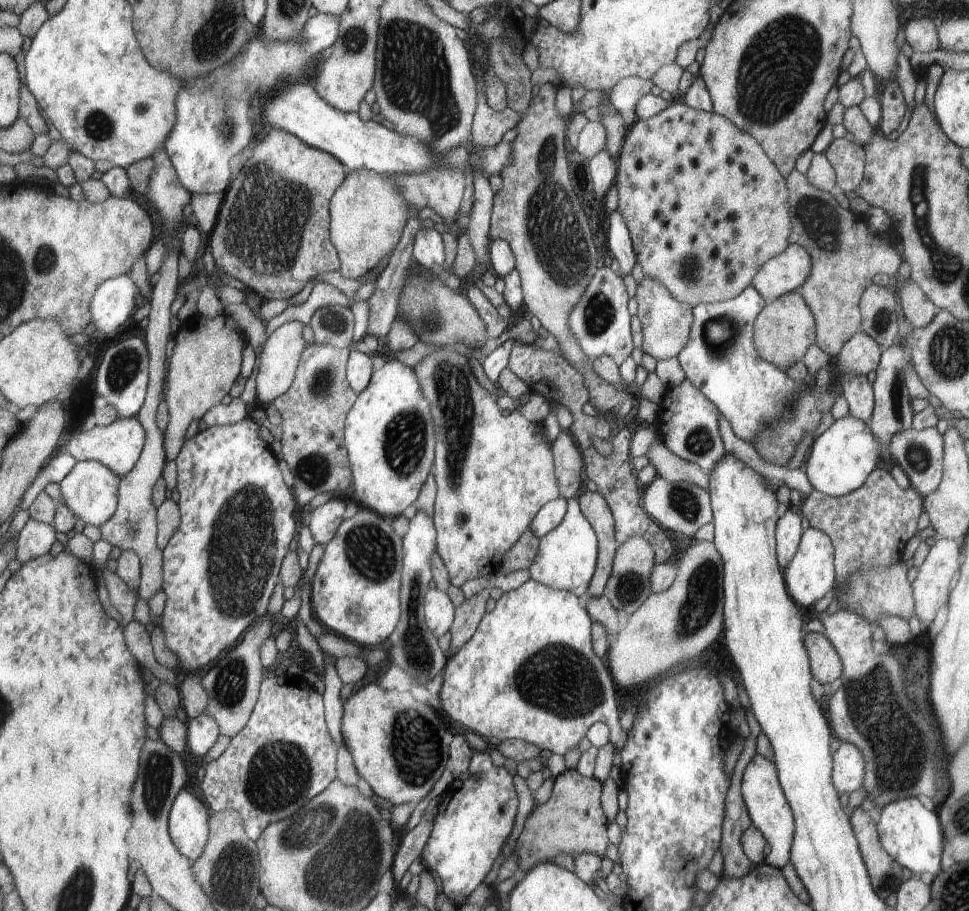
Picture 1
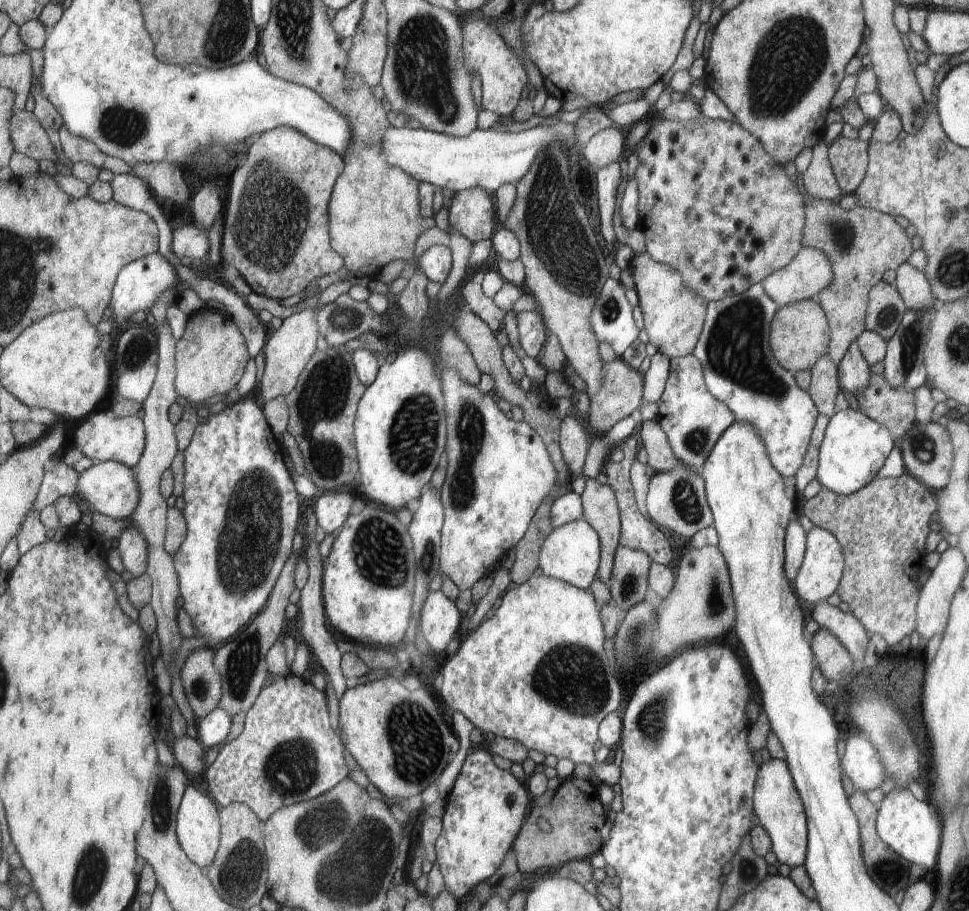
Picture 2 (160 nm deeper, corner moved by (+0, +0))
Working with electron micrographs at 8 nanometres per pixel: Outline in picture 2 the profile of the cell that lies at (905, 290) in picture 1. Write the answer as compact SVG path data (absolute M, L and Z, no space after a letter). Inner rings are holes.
M907 261L895 270L893 286L903 299L905 310L929 310L937 302L931 295L931 290L924 274L913 268Z

